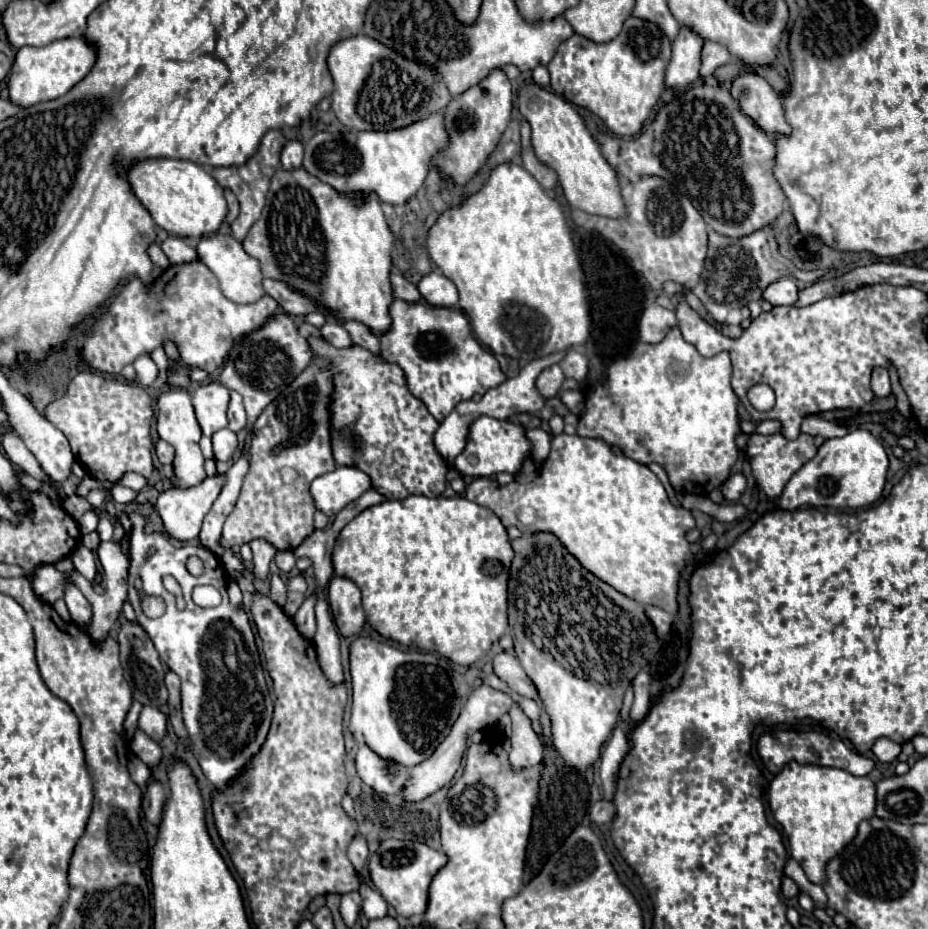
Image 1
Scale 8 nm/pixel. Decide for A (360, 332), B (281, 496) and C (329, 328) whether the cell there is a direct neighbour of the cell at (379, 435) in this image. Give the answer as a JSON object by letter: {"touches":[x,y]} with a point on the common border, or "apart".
{"A":{"touches":[366,348]},"B":{"touches":[328,407]},"C":{"touches":[333,344]}}

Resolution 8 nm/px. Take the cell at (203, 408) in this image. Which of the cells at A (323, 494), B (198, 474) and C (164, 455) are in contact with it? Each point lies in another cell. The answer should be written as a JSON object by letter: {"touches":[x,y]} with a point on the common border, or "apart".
{"A":"apart","B":{"touches":[195,412]},"C":"apart"}

